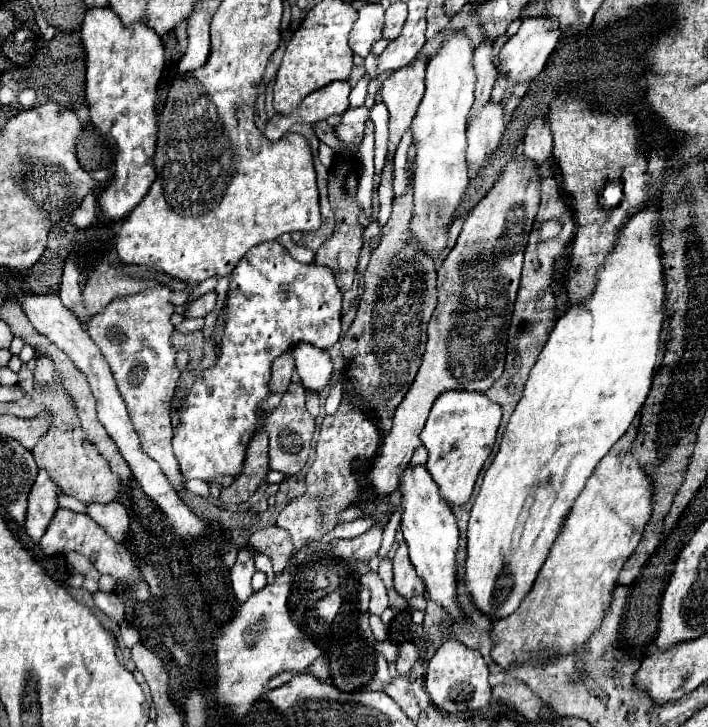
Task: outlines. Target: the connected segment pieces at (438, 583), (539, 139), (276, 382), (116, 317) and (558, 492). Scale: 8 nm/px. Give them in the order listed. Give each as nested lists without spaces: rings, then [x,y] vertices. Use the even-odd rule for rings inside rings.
[[[407,466],[399,476],[401,492],[401,532],[409,546],[409,558],[425,580],[431,600],[447,608],[453,620],[461,620],[455,598],[455,554],[459,544],[457,520],[451,508],[441,500],[437,484],[429,476],[425,466]]]
[[[533,118],[527,128],[525,136],[525,156],[533,160],[535,164],[543,164],[551,156],[553,148],[553,136],[541,118]]]
[[[287,350],[285,354],[281,354],[275,362],[273,362],[273,370],[271,370],[271,380],[269,380],[269,390],[275,394],[281,394],[287,390],[289,382],[291,382],[291,374],[295,370],[295,360],[291,350]]]
[[[157,286],[133,296],[115,298],[87,322],[87,332],[99,346],[103,358],[111,366],[117,388],[127,404],[135,432],[141,438],[141,448],[163,468],[167,480],[177,488],[183,484],[179,464],[171,448],[171,400],[179,380],[175,366],[175,350],[171,346],[171,314],[175,306],[169,302],[171,290]]]
[[[657,198],[655,202],[651,202],[647,208],[639,210],[621,230],[619,238],[615,240],[615,246],[611,250],[611,254],[605,258],[603,266],[597,272],[597,282],[593,288],[593,294],[587,296],[583,302],[579,302],[577,306],[571,306],[555,324],[553,332],[549,334],[547,344],[543,346],[535,366],[531,368],[529,380],[525,384],[523,396],[503,432],[503,440],[499,446],[497,456],[493,458],[489,470],[483,476],[483,484],[481,490],[475,498],[475,504],[471,508],[471,518],[469,518],[469,528],[467,528],[467,558],[465,558],[465,586],[467,586],[467,594],[471,598],[471,602],[491,620],[509,616],[511,612],[515,612],[519,608],[519,604],[523,602],[523,598],[529,594],[557,534],[559,534],[559,526],[565,518],[565,514],[571,510],[573,502],[577,500],[577,496],[581,494],[587,478],[593,474],[597,462],[611,450],[611,446],[627,432],[627,428],[631,426],[633,418],[639,414],[649,390],[651,390],[651,382],[653,382],[653,372],[657,366],[657,354],[659,354],[659,344],[661,344],[661,330],[663,330],[663,322],[665,322],[665,312],[663,312],[663,304],[665,304],[665,280],[663,280],[663,250],[659,246],[661,242],[661,234],[663,234],[663,216],[661,216],[661,198]]]

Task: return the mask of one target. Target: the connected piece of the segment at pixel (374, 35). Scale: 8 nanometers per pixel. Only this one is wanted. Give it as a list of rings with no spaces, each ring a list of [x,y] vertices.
[[[365,4],[359,10],[359,18],[349,34],[349,46],[355,54],[367,56],[371,46],[381,38],[383,30],[383,8],[381,4]]]

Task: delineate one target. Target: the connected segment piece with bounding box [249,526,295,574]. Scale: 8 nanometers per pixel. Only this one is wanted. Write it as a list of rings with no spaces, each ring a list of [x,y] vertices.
[[[269,526],[265,530],[257,530],[251,538],[249,544],[259,550],[261,554],[269,556],[273,562],[273,570],[275,574],[281,574],[293,554],[293,544],[291,544],[291,536],[287,530],[279,528],[279,526]]]

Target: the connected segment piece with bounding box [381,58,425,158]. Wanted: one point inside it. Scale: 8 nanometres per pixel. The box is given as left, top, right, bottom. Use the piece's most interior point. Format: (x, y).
(402, 91)

